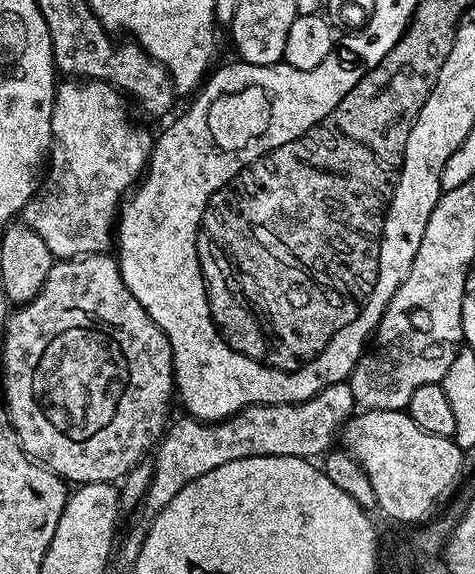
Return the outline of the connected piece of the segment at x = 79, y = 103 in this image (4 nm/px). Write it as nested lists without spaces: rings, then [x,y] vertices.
[[[77,79],[76,81],[61,81],[56,84],[53,93],[53,112],[51,121],[53,122],[53,146],[47,160],[47,170],[43,175],[43,182],[38,187],[37,192],[27,201],[27,205],[21,210],[20,222],[26,223],[39,237],[43,237],[43,242],[47,244],[47,249],[51,249],[54,260],[79,259],[83,255],[95,255],[105,253],[110,250],[115,239],[115,224],[119,214],[119,208],[123,202],[123,196],[132,191],[135,184],[144,176],[149,158],[153,156],[153,145],[155,142],[154,132],[149,132],[147,128],[140,127],[137,123],[129,120],[129,107],[126,96],[109,83],[104,83],[102,79]]]

